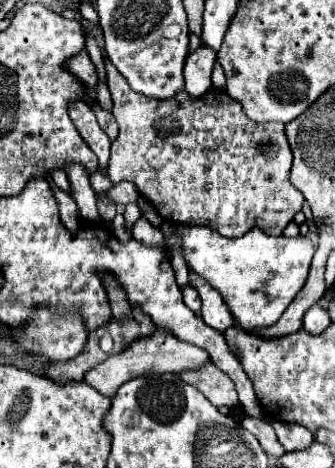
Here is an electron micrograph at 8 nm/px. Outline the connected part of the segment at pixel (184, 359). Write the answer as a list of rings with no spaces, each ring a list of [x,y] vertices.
[[[157,329],[153,335],[149,337],[143,337],[135,343],[131,343],[123,353],[119,355],[113,355],[113,357],[107,357],[103,363],[99,363],[95,369],[87,371],[85,375],[85,383],[91,385],[93,389],[97,389],[99,393],[107,395],[109,399],[115,397],[117,389],[127,383],[129,379],[137,379],[137,377],[147,377],[147,375],[161,375],[161,373],[181,373],[185,369],[201,369],[203,365],[209,363],[209,353],[195,347],[195,345],[189,345],[189,343],[183,343],[179,339],[175,339],[169,331],[165,329]]]

